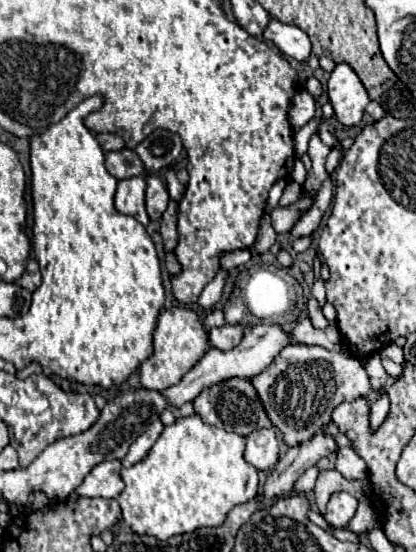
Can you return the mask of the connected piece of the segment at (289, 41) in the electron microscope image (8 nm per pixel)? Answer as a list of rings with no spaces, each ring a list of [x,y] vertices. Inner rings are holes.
[[[274,18],[264,28],[264,38],[274,42],[274,46],[284,56],[296,58],[298,62],[306,62],[310,52],[312,52],[312,44],[310,44],[306,32],[302,32],[298,26],[284,24],[284,22],[278,22]]]

